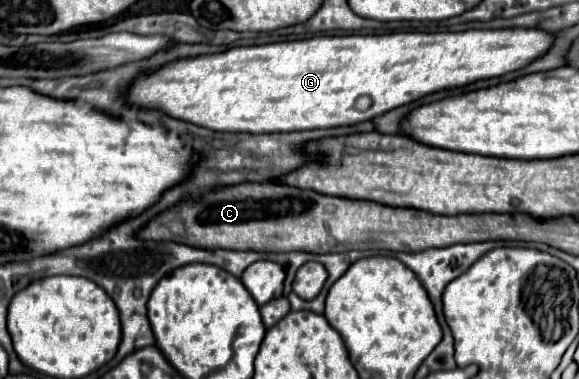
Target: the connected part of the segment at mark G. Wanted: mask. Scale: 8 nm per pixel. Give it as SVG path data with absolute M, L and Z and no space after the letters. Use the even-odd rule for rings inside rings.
M484 28L434 34L316 36L264 46L236 46L222 54L176 60L146 78L140 76L128 90L128 102L158 108L216 132L264 134L352 126L434 92L516 72L544 56L554 38L556 32L542 28ZM360 96L372 100L366 112L354 106Z

